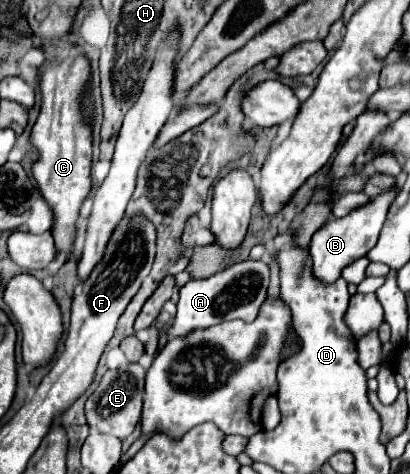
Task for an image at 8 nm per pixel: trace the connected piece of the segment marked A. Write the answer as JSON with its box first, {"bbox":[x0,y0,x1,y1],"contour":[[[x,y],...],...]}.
{"bbox":[167,260,269,338],"contour":[[[245,260],[237,262],[223,272],[213,274],[211,278],[191,280],[179,290],[177,312],[173,324],[167,328],[169,338],[185,338],[189,332],[199,328],[209,328],[223,320],[255,320],[259,316],[259,308],[265,302],[269,286],[269,266],[263,260]]]}

